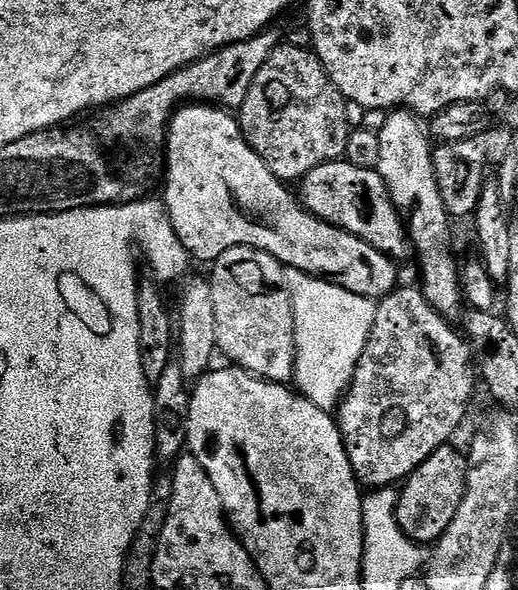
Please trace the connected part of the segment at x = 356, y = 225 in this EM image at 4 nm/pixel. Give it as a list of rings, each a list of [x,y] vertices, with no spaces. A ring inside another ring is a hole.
[[[339,160],[320,164],[300,179],[300,201],[312,216],[372,244],[380,252],[395,260],[411,257],[412,243],[398,210],[392,204],[392,196],[378,175],[377,169],[357,166],[354,162]]]

